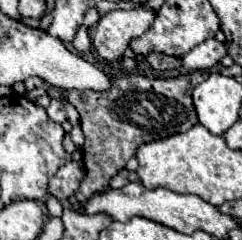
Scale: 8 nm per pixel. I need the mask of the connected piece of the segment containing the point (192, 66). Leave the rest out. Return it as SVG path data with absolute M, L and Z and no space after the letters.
M208 39L196 45L190 53L186 53L182 57L182 65L188 71L208 71L214 65L218 65L224 55L226 55L226 45L216 39Z

